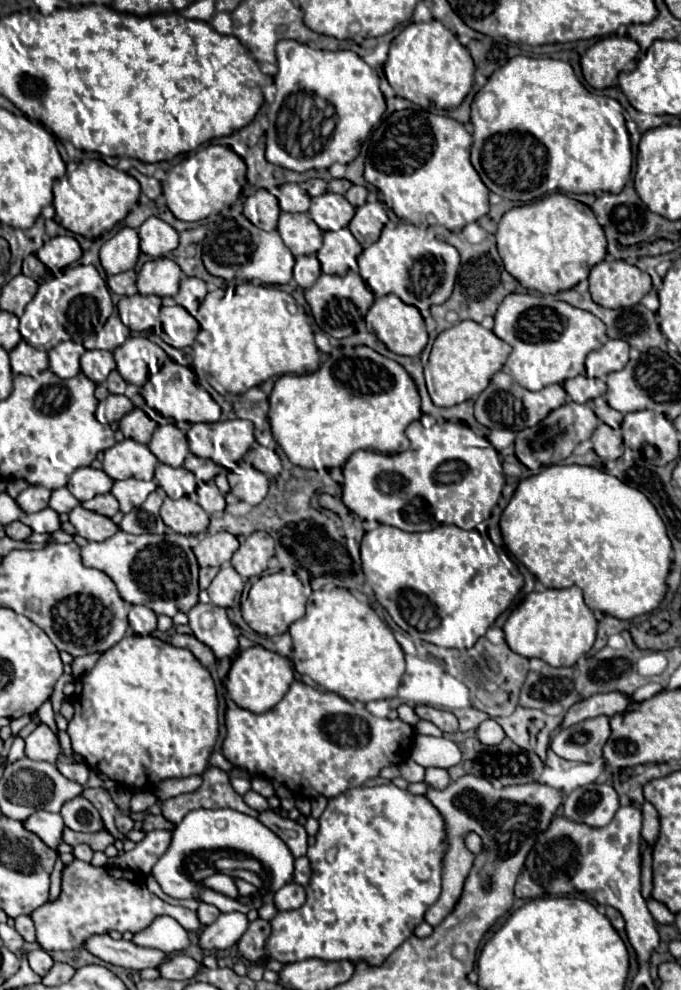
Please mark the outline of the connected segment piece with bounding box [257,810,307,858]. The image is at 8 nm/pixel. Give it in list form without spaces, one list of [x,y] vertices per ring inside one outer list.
[[[271,810],[259,812],[257,820],[263,826],[271,828],[287,844],[287,848],[291,850],[291,854],[295,858],[305,856],[305,852],[307,852],[307,832],[305,832],[305,828],[301,824],[297,824],[295,820],[289,820],[289,818],[281,818]]]

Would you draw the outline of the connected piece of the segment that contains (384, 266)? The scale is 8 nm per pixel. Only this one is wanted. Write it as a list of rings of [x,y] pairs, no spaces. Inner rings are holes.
[[[401,220],[401,224],[384,226],[381,238],[365,248],[358,259],[358,273],[375,296],[397,294],[405,304],[419,309],[426,318],[433,304],[443,304],[453,290],[459,270],[459,252],[437,238],[429,238],[425,226],[413,226]]]

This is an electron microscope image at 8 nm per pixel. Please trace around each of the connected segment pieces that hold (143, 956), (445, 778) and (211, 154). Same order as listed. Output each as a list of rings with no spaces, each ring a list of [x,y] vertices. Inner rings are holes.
[[[107,934],[89,936],[83,942],[83,948],[103,962],[131,968],[131,970],[157,968],[167,958],[167,954],[161,950],[143,948],[143,946],[137,946],[137,944],[127,942],[127,940],[113,940]]]
[[[427,768],[427,774],[425,774],[425,782],[431,786],[431,788],[437,788],[437,790],[443,790],[451,778],[447,774],[447,770],[443,768]]]
[[[219,144],[202,145],[167,172],[167,178],[162,182],[166,205],[175,218],[183,222],[197,222],[209,214],[217,214],[223,206],[229,206],[239,198],[241,188],[247,182],[246,170],[245,162],[231,148]]]

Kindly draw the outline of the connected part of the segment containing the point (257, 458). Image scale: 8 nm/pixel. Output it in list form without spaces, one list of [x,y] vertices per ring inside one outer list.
[[[255,446],[255,448],[251,448],[251,450],[249,450],[249,460],[251,460],[251,464],[253,464],[259,472],[263,472],[265,476],[275,478],[275,476],[279,476],[279,472],[281,472],[281,460],[279,460],[279,456],[275,454],[275,450],[269,450],[269,448],[265,448],[265,446]]]

